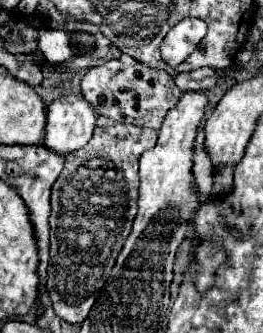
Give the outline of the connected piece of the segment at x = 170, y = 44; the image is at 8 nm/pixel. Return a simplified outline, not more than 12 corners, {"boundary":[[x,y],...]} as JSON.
{"boundary":[[201,18],[177,22],[161,56],[189,56],[205,38]]}

